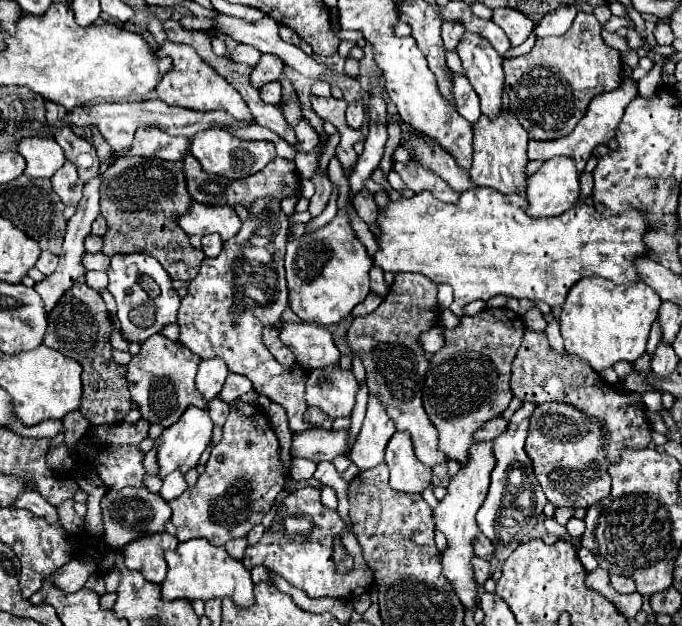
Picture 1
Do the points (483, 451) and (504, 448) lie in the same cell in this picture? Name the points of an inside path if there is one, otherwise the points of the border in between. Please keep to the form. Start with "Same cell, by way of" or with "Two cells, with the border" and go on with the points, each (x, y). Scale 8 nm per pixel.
Two cells, with the border (481, 531), (477, 525), (476, 516), (477, 511), (485, 502), (485, 497), (490, 487), (491, 473), (496, 465), (493, 440)

